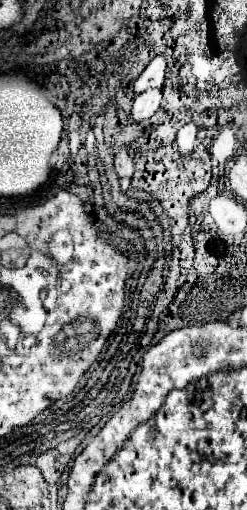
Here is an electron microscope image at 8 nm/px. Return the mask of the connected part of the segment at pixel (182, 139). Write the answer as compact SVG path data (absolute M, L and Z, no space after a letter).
M184 124L178 134L176 134L176 144L178 144L178 150L182 156L190 156L196 148L196 124Z

